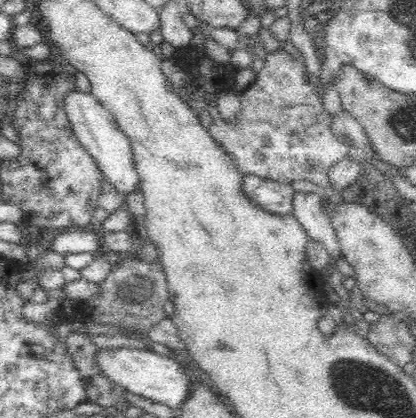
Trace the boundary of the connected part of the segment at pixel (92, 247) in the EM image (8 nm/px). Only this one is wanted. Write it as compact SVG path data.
M72 229L68 231L57 232L49 250L60 255L68 253L92 253L94 257L100 254L104 248L100 245L99 235L90 232L88 229Z

